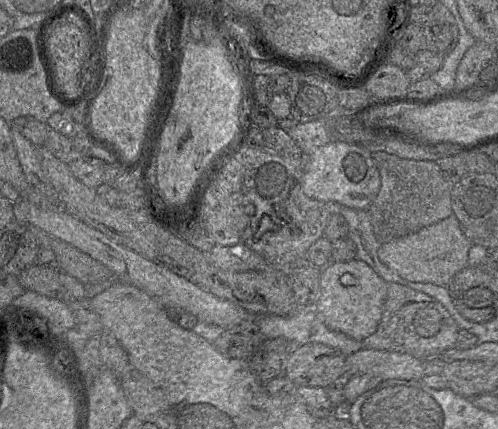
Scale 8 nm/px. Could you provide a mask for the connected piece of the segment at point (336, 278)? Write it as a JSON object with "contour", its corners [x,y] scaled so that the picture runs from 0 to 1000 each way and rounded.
{"contour":[[[717,601],[695,611],[665,608],[643,634],[633,723],[663,767],[727,797],[759,765],[777,678],[779,660],[731,608]]]}

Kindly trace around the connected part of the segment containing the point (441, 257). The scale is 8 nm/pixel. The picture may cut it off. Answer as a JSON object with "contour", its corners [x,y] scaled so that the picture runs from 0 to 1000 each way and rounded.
{"contour":[[[912,499],[835,541],[765,569],[763,608],[803,646],[825,657],[898,667],[906,650],[940,618],[940,594],[950,569],[928,541]]]}

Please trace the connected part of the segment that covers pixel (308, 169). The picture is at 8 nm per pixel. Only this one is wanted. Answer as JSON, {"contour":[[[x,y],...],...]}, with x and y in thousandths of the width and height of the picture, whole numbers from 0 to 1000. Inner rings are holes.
{"contour":[[[667,326],[614,361],[606,399],[610,452],[665,483],[739,487],[763,441],[763,406],[747,357],[731,343]]]}

